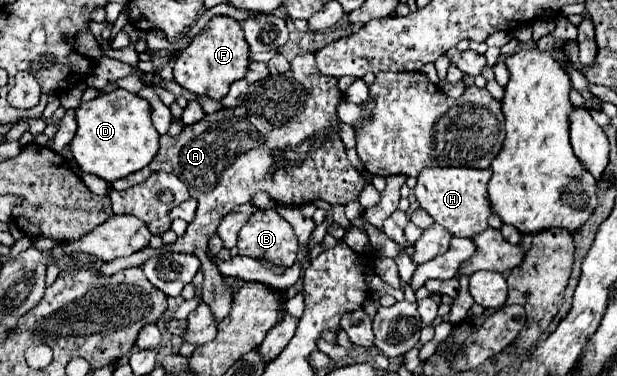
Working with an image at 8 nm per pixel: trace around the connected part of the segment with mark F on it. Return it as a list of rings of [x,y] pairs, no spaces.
[[[216,16],[208,26],[192,38],[192,44],[174,60],[174,82],[196,96],[222,100],[230,84],[242,80],[248,72],[248,44],[240,24],[228,16]]]

